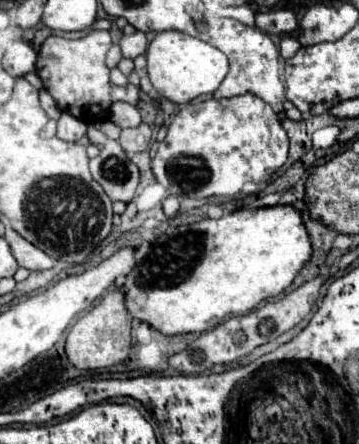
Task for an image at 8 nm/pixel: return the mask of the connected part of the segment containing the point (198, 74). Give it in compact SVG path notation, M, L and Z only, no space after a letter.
M161 31L149 43L147 73L161 97L181 105L193 101L199 95L215 93L225 75L229 73L229 61L225 53L197 37L191 37L181 31Z

